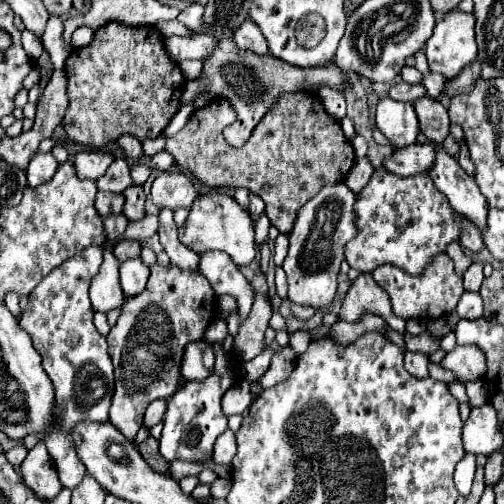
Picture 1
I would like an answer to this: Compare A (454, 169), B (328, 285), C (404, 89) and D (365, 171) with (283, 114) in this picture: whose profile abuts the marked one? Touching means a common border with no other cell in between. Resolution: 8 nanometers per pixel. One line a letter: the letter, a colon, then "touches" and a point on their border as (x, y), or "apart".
A: apart
B: touches (309, 200)
C: apart
D: touches (350, 170)

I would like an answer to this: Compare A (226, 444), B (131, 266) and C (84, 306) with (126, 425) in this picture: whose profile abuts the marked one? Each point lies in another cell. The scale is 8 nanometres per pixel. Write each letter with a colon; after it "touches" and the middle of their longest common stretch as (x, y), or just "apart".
A: apart
B: touches (144, 287)
C: touches (114, 385)

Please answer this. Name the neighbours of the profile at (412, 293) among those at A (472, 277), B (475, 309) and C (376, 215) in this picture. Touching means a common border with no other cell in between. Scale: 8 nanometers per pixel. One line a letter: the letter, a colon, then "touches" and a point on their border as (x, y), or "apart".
A: touches (462, 283)
B: touches (458, 300)
C: touches (405, 269)

